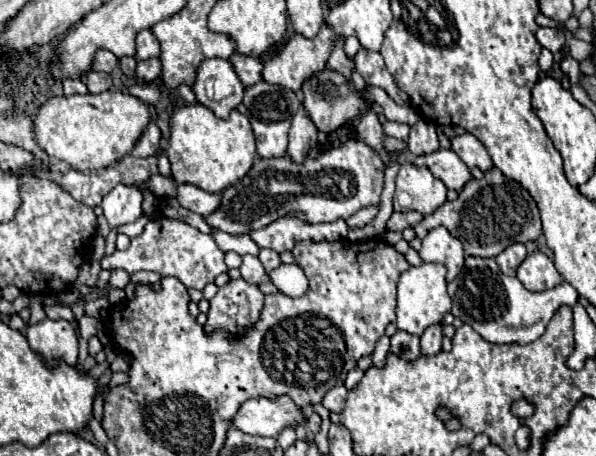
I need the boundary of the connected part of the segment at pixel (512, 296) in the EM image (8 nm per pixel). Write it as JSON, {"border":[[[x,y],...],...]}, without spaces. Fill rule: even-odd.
{"border":[[[468,256],[462,272],[448,284],[448,294],[452,298],[452,314],[464,324],[472,326],[484,340],[494,344],[528,344],[544,334],[552,314],[558,306],[574,306],[578,300],[576,290],[562,282],[560,286],[544,292],[530,292],[522,286],[516,276],[506,276],[498,272],[494,258],[474,258]]]}

